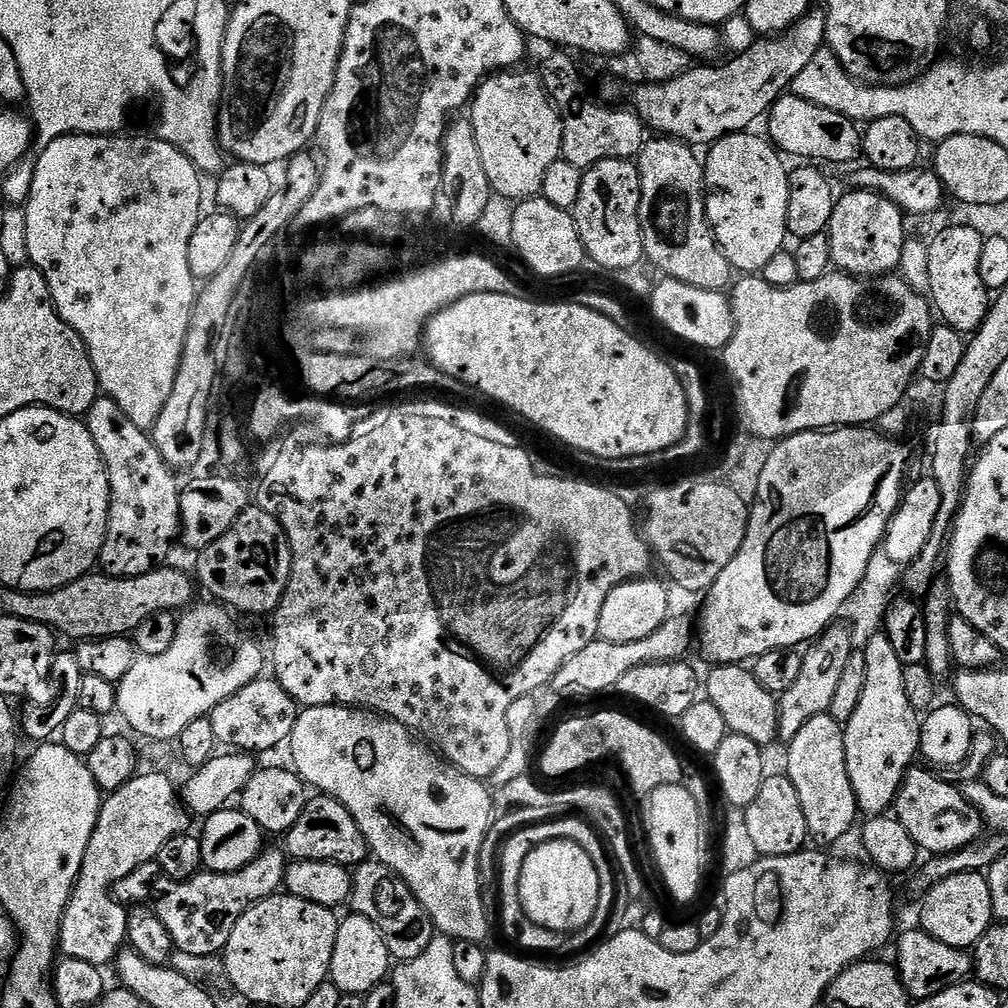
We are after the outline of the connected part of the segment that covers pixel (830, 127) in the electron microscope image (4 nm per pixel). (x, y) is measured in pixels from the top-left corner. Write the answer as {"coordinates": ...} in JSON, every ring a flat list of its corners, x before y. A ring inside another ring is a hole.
{"coordinates":[[791,94,781,96,768,111,767,124,767,139,785,157,801,156,804,159,801,161,804,162,825,160,828,164,848,164,851,160,861,159,862,132,857,121,846,118,834,110,826,110,822,106,812,104,809,100,799,100]]}

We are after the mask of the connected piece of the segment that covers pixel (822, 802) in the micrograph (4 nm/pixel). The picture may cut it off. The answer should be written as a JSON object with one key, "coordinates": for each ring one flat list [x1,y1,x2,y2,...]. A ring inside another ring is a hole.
{"coordinates":[[825,714,810,718,798,735,787,745,788,768,786,774,798,790,798,799,802,802,802,811,806,814,806,826,809,837,817,840,817,845,836,844,852,828,858,817,854,790,850,786,850,774,846,774,846,746,842,725]]}

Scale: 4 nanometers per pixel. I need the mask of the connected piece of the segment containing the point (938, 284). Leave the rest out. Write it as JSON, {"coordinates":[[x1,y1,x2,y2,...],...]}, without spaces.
{"coordinates":[[964,224,944,228,933,240,927,241,930,258,930,290,927,295,935,315,961,334,977,332,988,313,990,293,978,270,984,242,985,237,980,236,978,229,967,228]]}

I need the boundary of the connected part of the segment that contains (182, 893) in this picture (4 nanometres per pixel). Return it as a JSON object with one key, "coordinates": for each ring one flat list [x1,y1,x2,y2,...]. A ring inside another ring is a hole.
{"coordinates":[[272,846,265,847,250,866,237,872,202,870,193,880,160,878,152,888,150,907,162,926,170,930,175,951,210,957,223,953,226,942,230,942,230,930,238,926,238,918,258,901,277,895,284,888,286,856,281,849,280,852]]}

